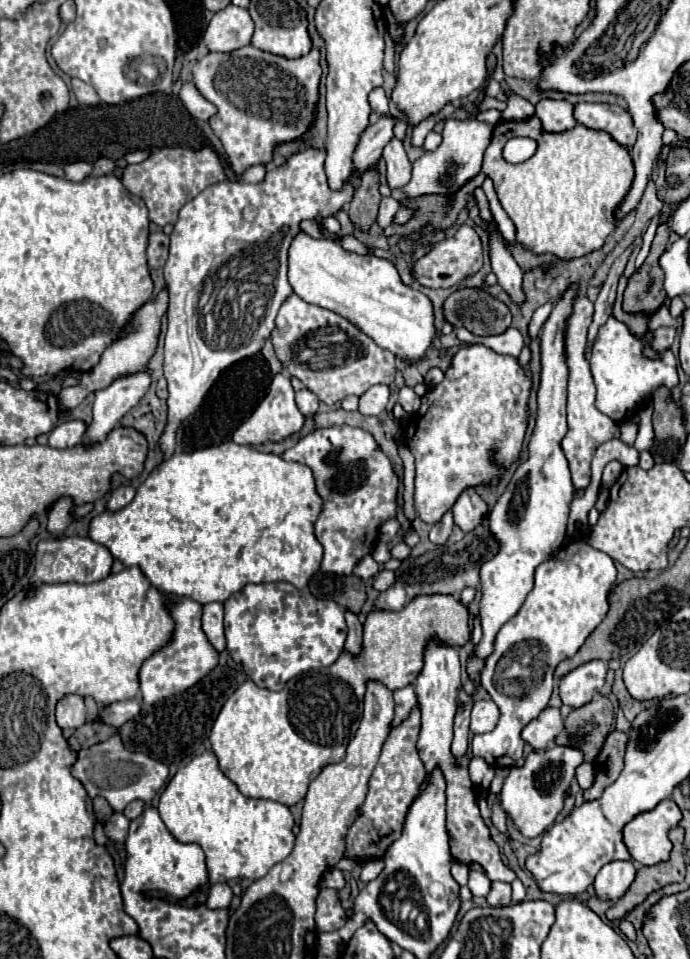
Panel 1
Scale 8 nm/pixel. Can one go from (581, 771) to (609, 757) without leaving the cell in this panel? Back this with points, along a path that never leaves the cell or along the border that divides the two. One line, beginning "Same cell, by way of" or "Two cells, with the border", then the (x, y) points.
Two cells, with the border (584, 790), (590, 788), (590, 786), (592, 786), (595, 780), (596, 766), (594, 766), (591, 761)

